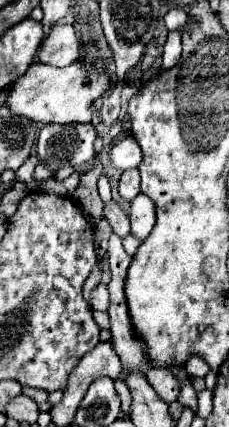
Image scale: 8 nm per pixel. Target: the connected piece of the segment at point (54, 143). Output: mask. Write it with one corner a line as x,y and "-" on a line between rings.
48,123
38,135
36,155
38,161
44,163
52,173
60,171
62,165
74,167
74,171
82,171
90,165
90,159
96,157
94,141
98,131
90,123
66,123
54,125

